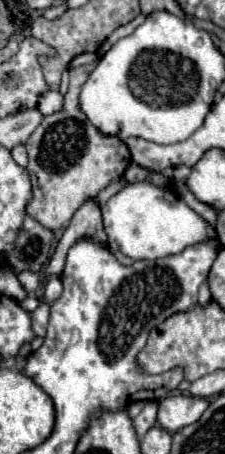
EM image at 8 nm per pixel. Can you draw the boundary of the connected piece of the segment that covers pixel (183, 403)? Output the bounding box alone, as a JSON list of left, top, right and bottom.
[158,396,208,432]

